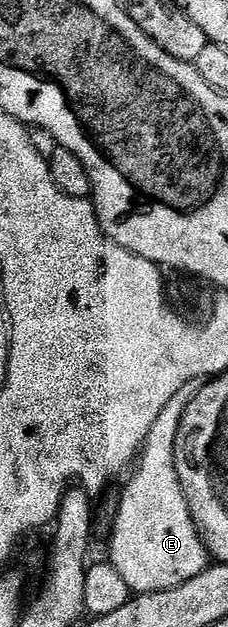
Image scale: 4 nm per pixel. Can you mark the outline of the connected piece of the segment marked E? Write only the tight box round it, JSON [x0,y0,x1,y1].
[110,381,210,594]

